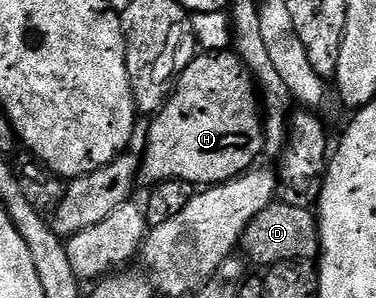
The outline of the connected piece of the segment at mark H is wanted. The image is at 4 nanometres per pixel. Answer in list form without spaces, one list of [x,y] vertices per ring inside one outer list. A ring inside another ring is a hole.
[[[232,49],[198,53],[187,64],[187,68],[177,80],[177,85],[165,106],[158,114],[152,115],[149,135],[145,138],[145,154],[139,175],[146,187],[152,188],[158,182],[183,180],[195,188],[220,186],[222,182],[232,182],[242,174],[254,169],[257,157],[267,142],[263,125],[263,110],[259,105],[259,95],[253,75]]]

